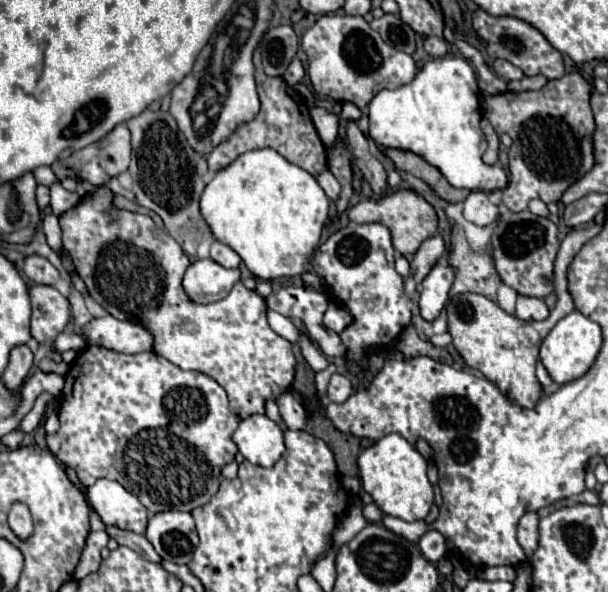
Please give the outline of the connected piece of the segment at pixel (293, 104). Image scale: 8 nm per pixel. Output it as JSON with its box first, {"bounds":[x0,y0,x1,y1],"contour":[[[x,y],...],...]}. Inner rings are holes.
{"bounds":[208,50,326,176],"contour":[[[258,50],[254,52],[254,68],[256,68],[256,86],[258,86],[258,96],[260,96],[260,112],[252,122],[240,124],[224,142],[220,142],[220,146],[214,146],[214,150],[208,154],[208,168],[216,172],[228,166],[242,152],[248,152],[254,148],[274,148],[288,162],[316,176],[318,172],[326,168],[326,150],[324,150],[322,140],[316,134],[316,128],[310,120],[308,108],[302,96],[294,92],[282,78],[272,78],[264,74]]]}

